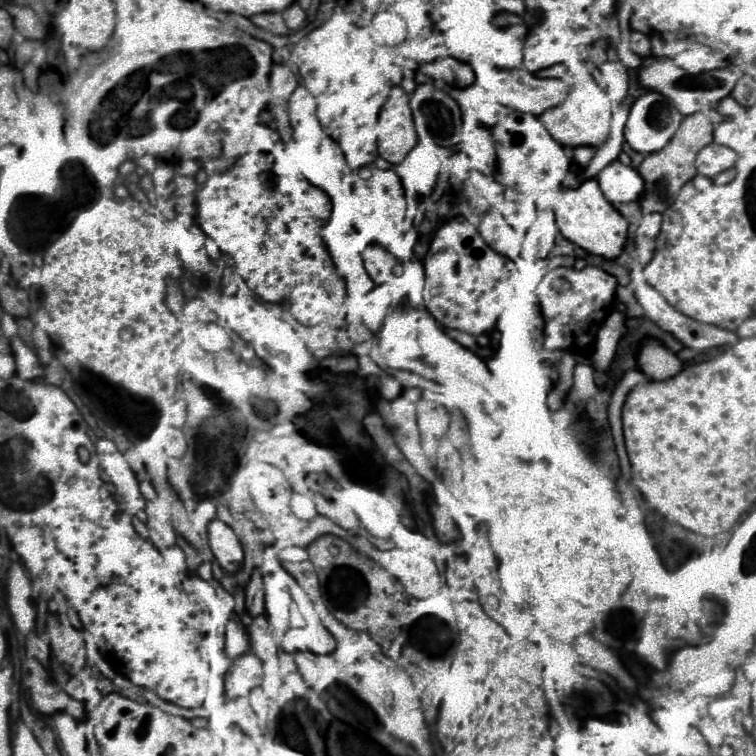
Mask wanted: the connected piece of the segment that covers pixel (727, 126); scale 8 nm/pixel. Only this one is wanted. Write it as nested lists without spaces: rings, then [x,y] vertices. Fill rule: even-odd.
[[[731,120],[721,122],[721,124],[715,128],[715,142],[729,146],[729,140],[733,138],[733,132],[735,132],[735,124],[733,124]]]

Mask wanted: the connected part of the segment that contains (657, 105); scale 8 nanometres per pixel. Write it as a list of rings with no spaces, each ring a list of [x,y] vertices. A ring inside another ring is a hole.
[[[647,92],[629,106],[625,140],[635,152],[659,152],[669,138],[673,138],[681,120],[683,114],[679,114],[667,98],[657,92]]]

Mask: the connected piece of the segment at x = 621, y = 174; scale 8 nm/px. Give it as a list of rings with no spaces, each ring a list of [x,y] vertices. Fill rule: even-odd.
[[[619,160],[605,166],[597,174],[595,180],[597,180],[603,196],[613,204],[641,202],[641,198],[645,196],[645,180],[641,178],[639,170],[629,164],[619,162]]]

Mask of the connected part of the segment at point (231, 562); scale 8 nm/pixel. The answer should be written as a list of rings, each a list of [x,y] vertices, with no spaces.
[[[215,518],[209,522],[207,532],[209,532],[211,554],[215,556],[219,566],[227,572],[235,572],[243,560],[241,542],[239,542],[239,536],[235,534],[235,530]]]

